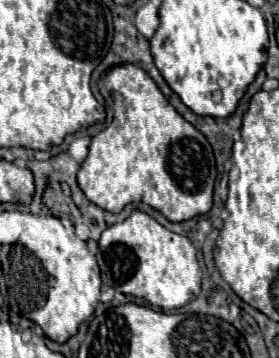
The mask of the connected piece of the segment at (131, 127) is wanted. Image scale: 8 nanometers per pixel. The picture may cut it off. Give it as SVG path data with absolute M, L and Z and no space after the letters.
M114 66L98 86L105 95L108 128L92 138L90 152L78 170L78 186L86 198L108 212L122 212L126 204L144 200L170 222L206 214L212 208L216 168L204 134L174 110L140 66Z

